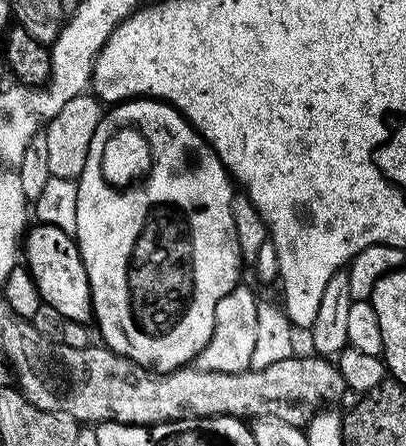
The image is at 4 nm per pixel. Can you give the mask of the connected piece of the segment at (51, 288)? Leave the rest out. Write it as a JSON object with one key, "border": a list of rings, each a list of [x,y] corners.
{"border":[[[44,223],[35,225],[24,234],[23,261],[29,274],[35,279],[35,287],[42,302],[55,307],[55,311],[59,311],[65,321],[92,322],[91,283],[87,279],[87,267],[83,263],[76,240],[57,226]]]}

